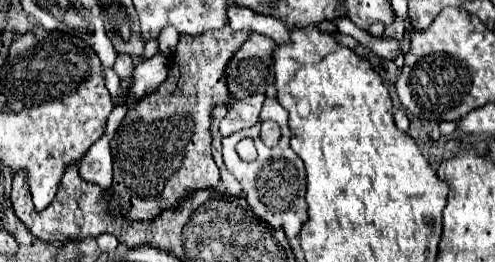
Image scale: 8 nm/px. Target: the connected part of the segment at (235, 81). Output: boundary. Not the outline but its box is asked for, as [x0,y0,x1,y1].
[226,34,274,102]

